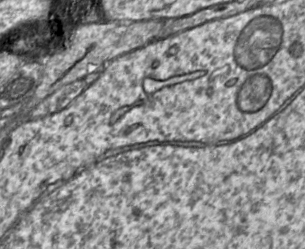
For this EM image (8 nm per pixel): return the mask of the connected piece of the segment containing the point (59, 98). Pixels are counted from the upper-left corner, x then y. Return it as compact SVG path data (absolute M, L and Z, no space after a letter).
M83 79L76 80L57 89L37 104L29 113L28 119L41 119L68 107L85 89Z

